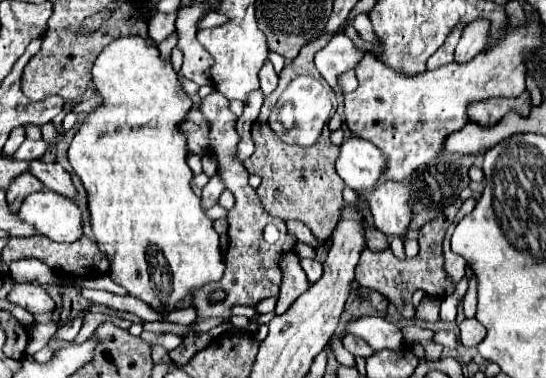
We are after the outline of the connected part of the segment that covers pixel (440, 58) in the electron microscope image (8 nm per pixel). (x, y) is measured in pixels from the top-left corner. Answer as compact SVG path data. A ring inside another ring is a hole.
M457 24L457 26L451 30L451 34L449 34L447 40L445 40L445 44L427 60L427 70L435 70L435 68L439 68L439 66L443 66L443 64L453 62L455 46L457 46L457 42L459 42L459 38L461 38L461 34L463 34L463 28L465 28L465 24Z

